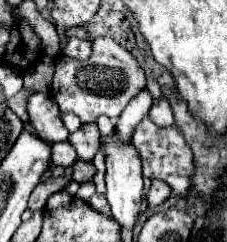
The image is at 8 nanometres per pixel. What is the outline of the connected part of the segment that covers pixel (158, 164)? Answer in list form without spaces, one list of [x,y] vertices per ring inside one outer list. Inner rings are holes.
[[[144,117],[136,127],[134,127],[134,135],[132,141],[136,145],[136,149],[140,151],[142,157],[142,167],[144,167],[144,177],[148,179],[160,179],[164,183],[170,185],[172,189],[172,197],[188,197],[190,191],[190,179],[194,175],[194,153],[188,147],[182,131],[178,125],[170,125],[170,127],[160,127],[154,121],[150,121],[150,117]]]

